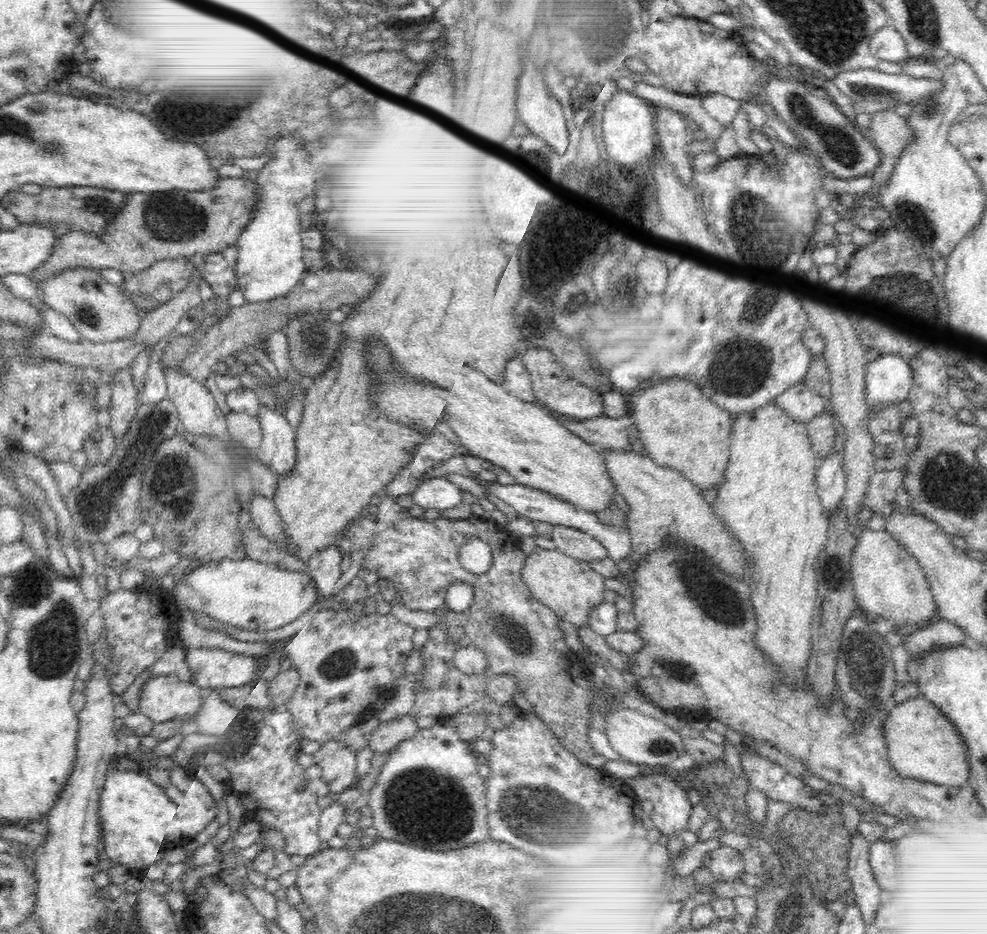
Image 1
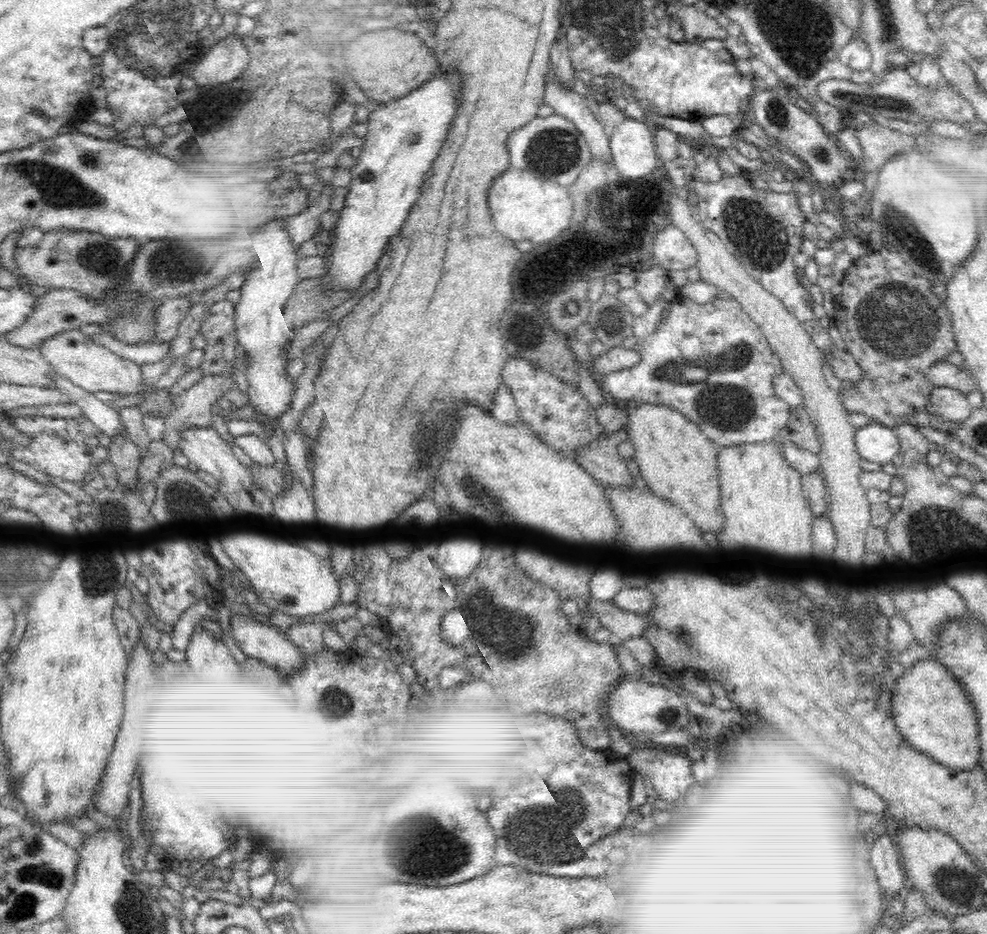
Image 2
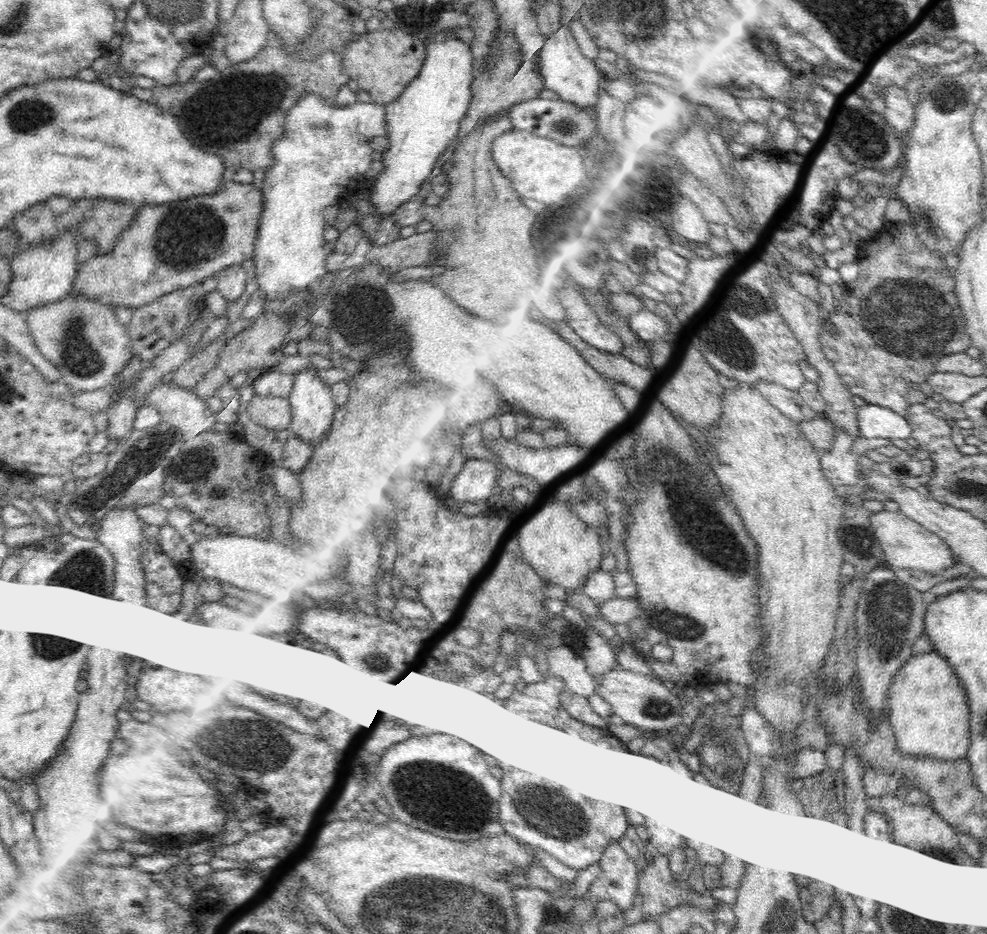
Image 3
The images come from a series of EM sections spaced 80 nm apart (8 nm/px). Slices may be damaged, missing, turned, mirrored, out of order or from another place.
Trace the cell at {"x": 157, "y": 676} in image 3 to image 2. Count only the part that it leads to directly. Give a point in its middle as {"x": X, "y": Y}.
{"x": 214, "y": 663}

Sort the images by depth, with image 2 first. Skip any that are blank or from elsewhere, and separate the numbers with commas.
2, 1, 3

